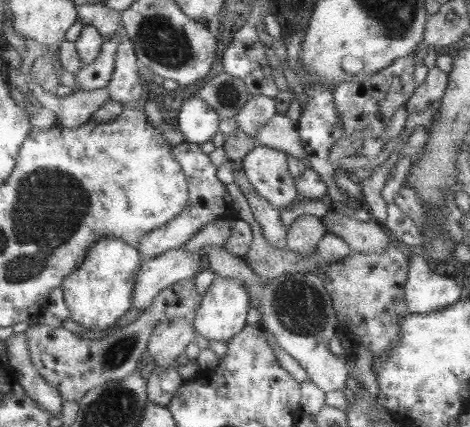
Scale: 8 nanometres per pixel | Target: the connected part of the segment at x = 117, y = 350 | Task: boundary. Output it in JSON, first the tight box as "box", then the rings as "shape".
{"box":[26,278,202,402],"shape":[[[195,278],[181,280],[163,289],[152,305],[129,325],[98,339],[83,339],[63,327],[54,328],[32,322],[26,331],[30,339],[33,363],[46,381],[62,392],[64,400],[79,402],[88,391],[135,373],[145,349],[148,349],[155,328],[166,319],[192,319],[201,305],[202,298],[197,291]]]}

